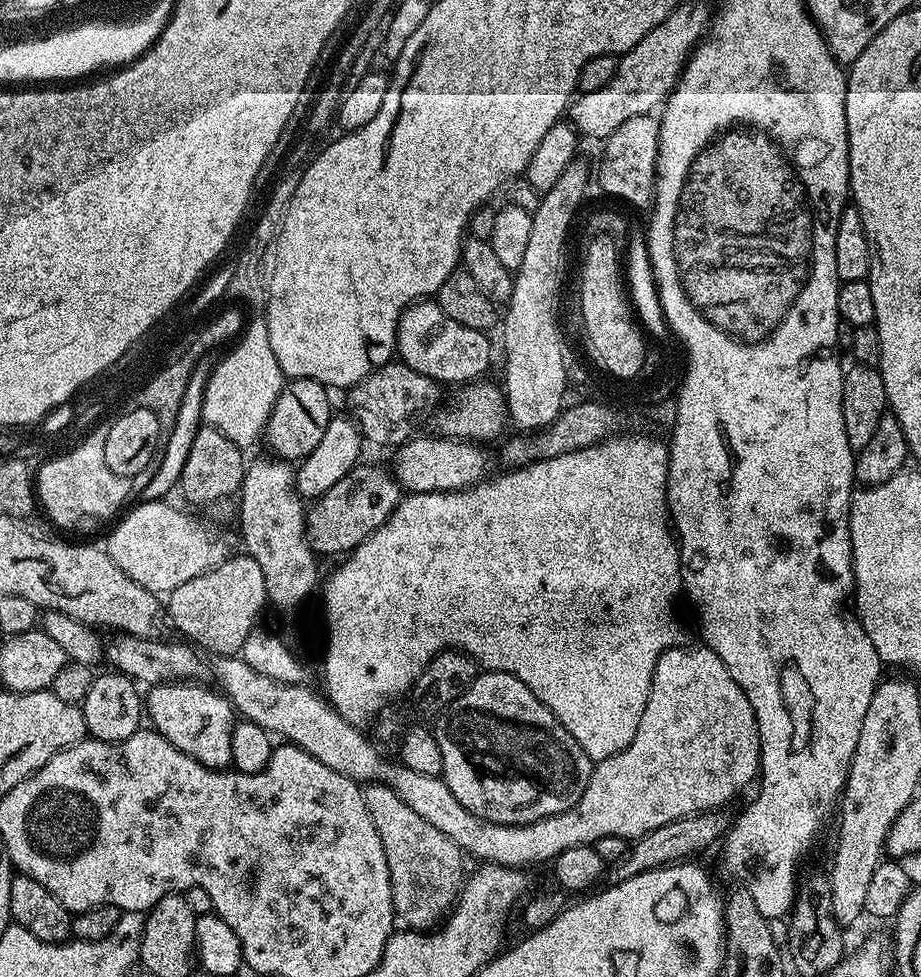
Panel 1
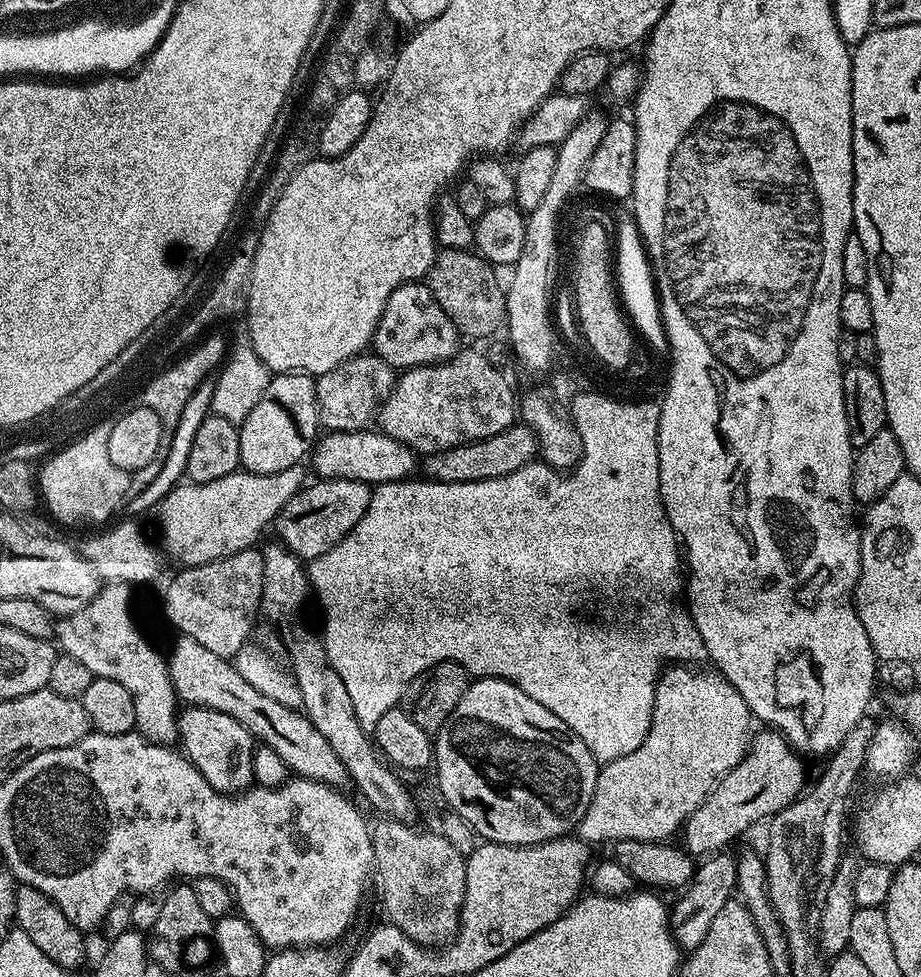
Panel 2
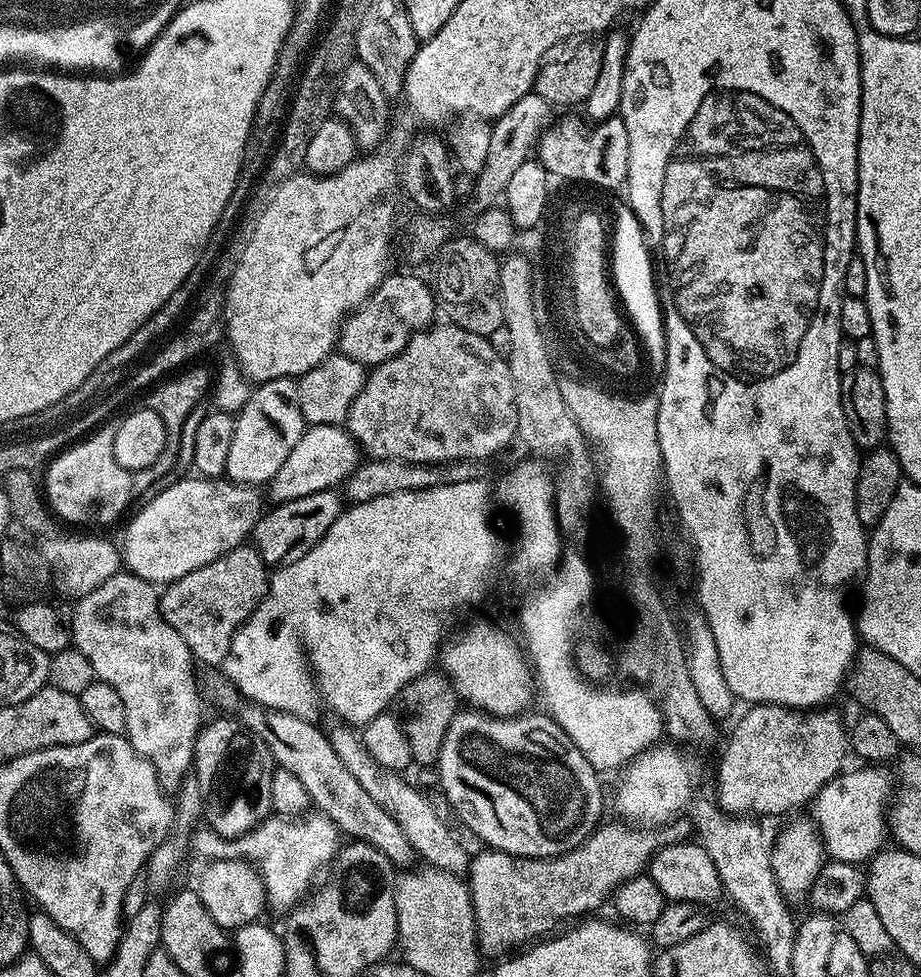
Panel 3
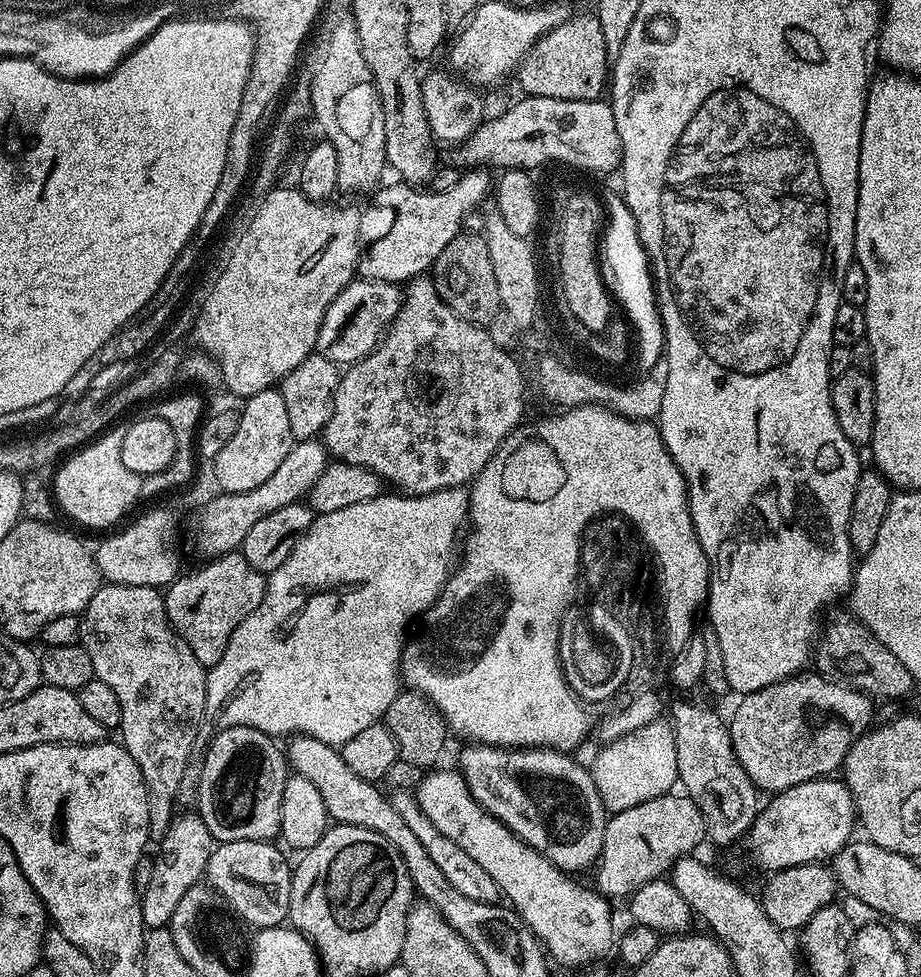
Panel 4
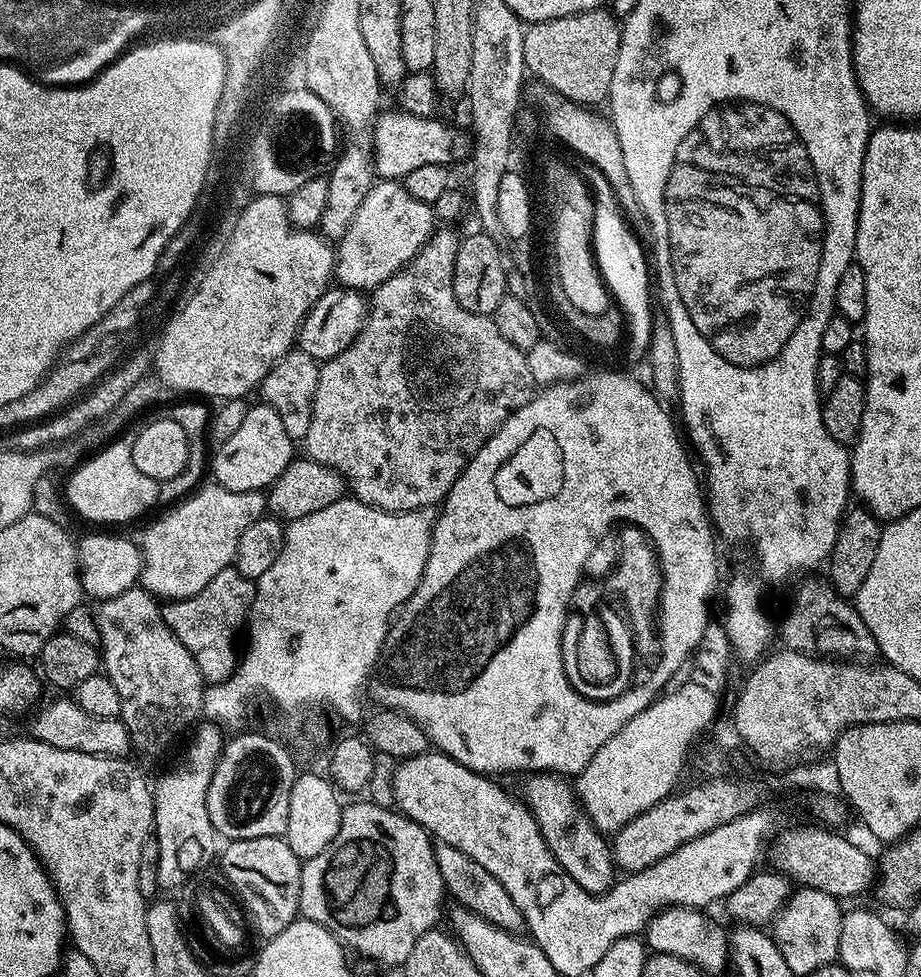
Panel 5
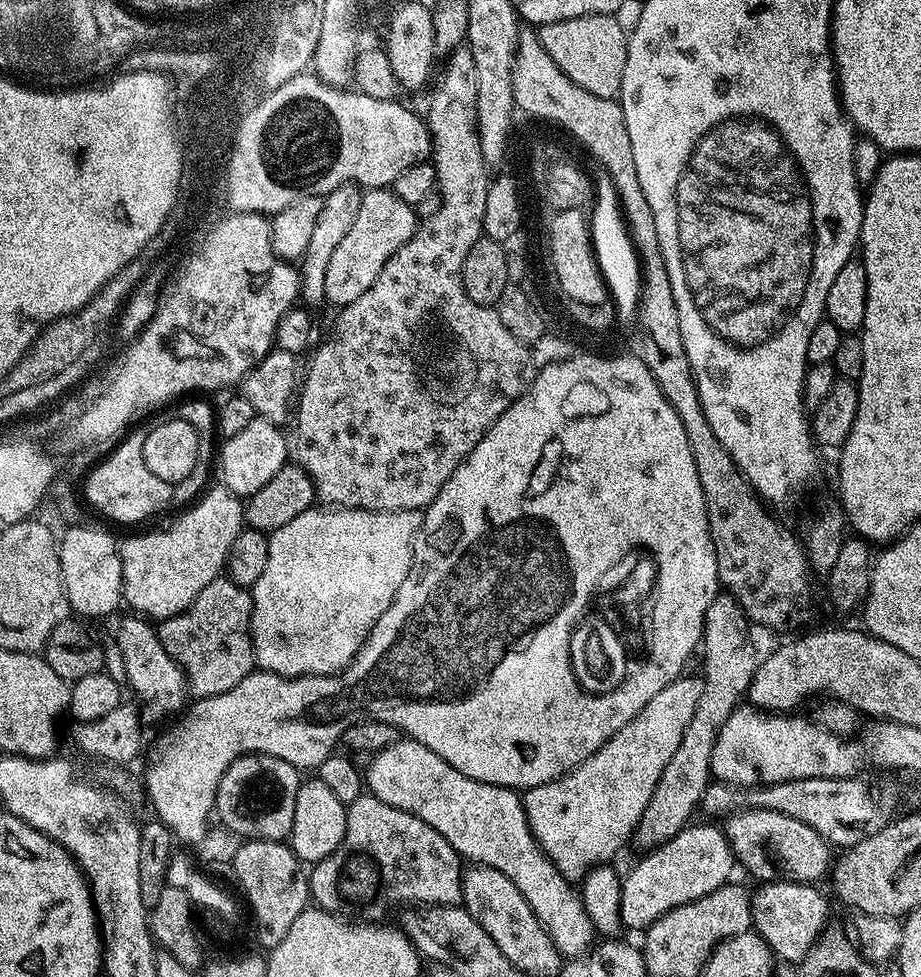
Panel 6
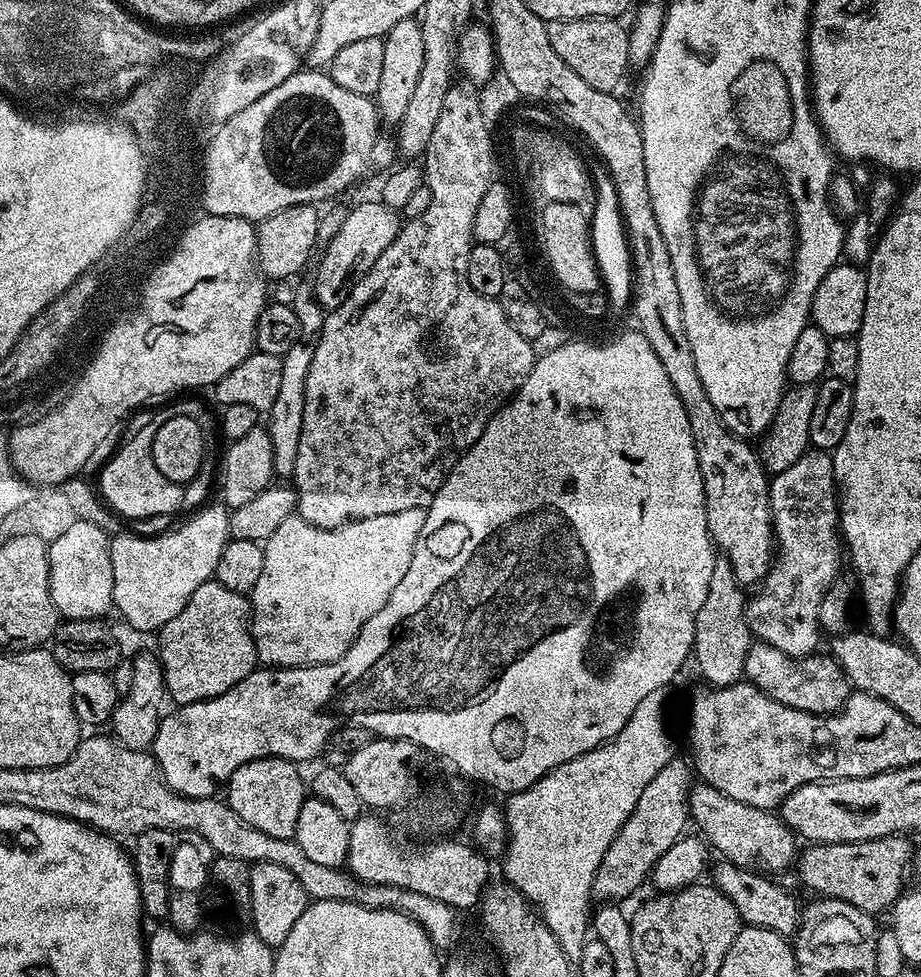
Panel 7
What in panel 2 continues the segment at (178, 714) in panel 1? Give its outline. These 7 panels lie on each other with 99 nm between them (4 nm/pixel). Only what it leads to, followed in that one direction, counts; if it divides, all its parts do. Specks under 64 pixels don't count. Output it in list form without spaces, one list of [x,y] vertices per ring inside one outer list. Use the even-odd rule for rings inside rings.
[[[195,706],[185,707],[179,713],[179,717],[180,735],[178,740],[181,745],[184,743],[183,755],[188,757],[190,763],[200,771],[202,778],[206,778],[206,782],[210,782],[210,786],[214,790],[218,790],[226,796],[235,796],[237,792],[246,792],[253,787],[256,748],[251,734],[246,730],[246,726],[242,726],[242,722],[234,722],[234,718],[230,718],[230,714],[222,714],[218,710]]]

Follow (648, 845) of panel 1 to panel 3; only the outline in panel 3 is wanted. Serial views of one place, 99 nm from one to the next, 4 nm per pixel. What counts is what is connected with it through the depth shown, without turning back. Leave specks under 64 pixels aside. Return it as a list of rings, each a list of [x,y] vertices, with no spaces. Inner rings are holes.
[[[753,703],[752,708],[732,728],[728,749],[720,756],[720,769],[716,780],[720,785],[714,792],[717,805],[733,816],[751,814],[753,817],[780,816],[791,808],[807,805],[816,793],[826,786],[845,767],[844,755],[850,752],[850,732],[846,720],[832,709],[821,706],[815,710],[804,711],[798,708],[783,708],[777,704]]]

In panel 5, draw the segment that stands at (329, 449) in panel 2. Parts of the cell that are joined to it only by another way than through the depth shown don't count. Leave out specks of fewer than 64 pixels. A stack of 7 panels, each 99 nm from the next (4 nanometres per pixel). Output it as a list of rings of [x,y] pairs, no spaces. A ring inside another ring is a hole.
[[[215,482],[208,483],[169,507],[165,511],[168,513],[157,524],[150,525],[144,537],[139,537],[138,547],[142,553],[139,583],[161,601],[185,600],[198,594],[198,590],[202,590],[218,570],[235,561],[242,530],[250,526],[254,517],[265,515],[266,496],[263,491],[239,492],[226,490]]]

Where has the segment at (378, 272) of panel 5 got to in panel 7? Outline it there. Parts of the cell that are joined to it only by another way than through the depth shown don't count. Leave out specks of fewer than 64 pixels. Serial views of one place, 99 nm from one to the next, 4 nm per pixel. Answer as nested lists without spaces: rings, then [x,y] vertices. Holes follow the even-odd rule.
[[[379,198],[364,200],[361,204],[347,209],[347,216],[342,226],[323,245],[319,253],[320,265],[316,268],[314,287],[316,300],[323,309],[331,310],[344,301],[350,281],[357,274],[368,272],[370,266],[378,262],[382,250],[386,250],[386,246],[390,246],[390,242],[394,242],[394,238],[400,233],[401,223],[401,217],[393,209],[387,208]]]

